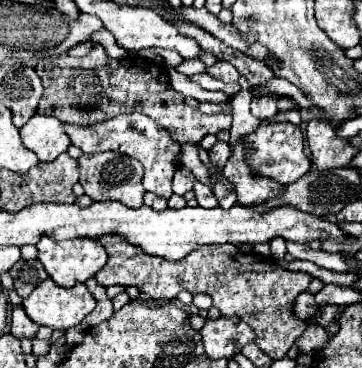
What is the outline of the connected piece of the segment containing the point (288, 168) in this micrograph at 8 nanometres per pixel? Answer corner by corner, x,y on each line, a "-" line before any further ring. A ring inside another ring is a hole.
266,119
260,121
260,127
244,139
248,139
248,147
254,147
250,159
262,175
272,175
272,179
288,185
300,179
310,169
310,159
304,153
304,133
300,127
292,123
278,123

